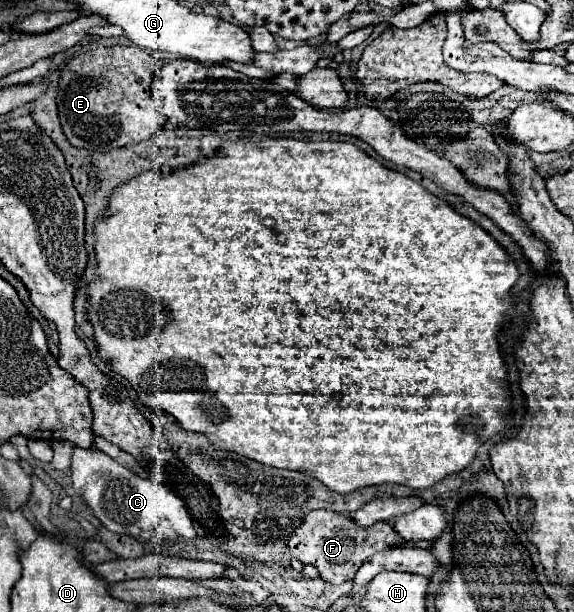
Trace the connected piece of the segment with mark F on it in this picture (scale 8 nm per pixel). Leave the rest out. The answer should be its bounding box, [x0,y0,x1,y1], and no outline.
[288,511,402,585]

